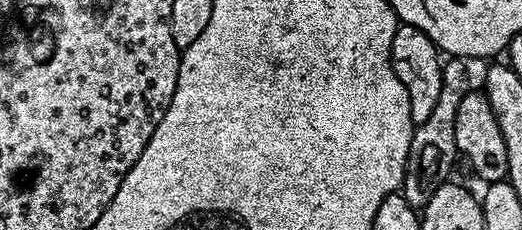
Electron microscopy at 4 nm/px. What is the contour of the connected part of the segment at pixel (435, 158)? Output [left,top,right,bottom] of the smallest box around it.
[402,59,470,211]

